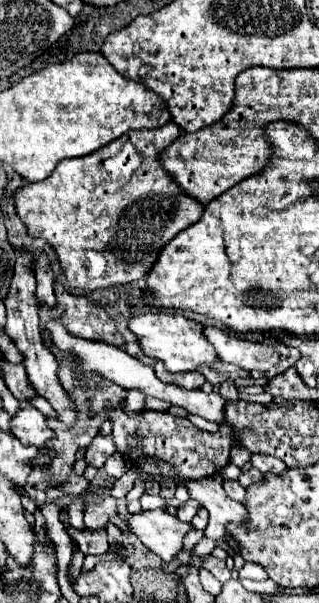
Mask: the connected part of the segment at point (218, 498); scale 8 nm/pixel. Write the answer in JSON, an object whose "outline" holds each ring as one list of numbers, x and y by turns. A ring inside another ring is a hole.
{"outline":[[203,477,193,481,181,481,189,487,191,499,197,499,207,511,209,511,209,525,205,529,205,535,211,539,223,539,229,531,229,523,245,525,249,513,243,503,233,501,221,487,221,477]]}

